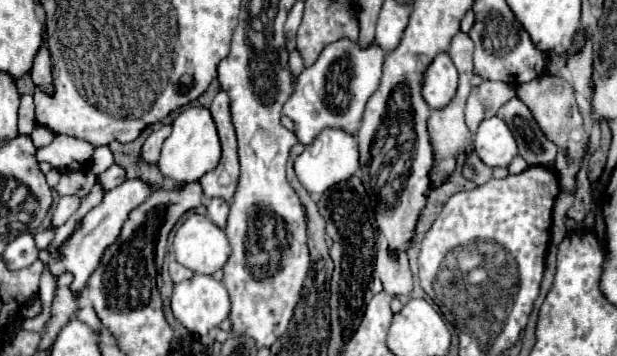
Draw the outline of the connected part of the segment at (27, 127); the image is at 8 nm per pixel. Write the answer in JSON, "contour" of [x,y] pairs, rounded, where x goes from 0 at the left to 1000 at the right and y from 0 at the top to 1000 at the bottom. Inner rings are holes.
{"contour":[[[36,267],[36,289],[32,289],[32,312],[29,312],[29,368],[36,379],[49,379],[55,362],[55,284],[52,267]]]}

